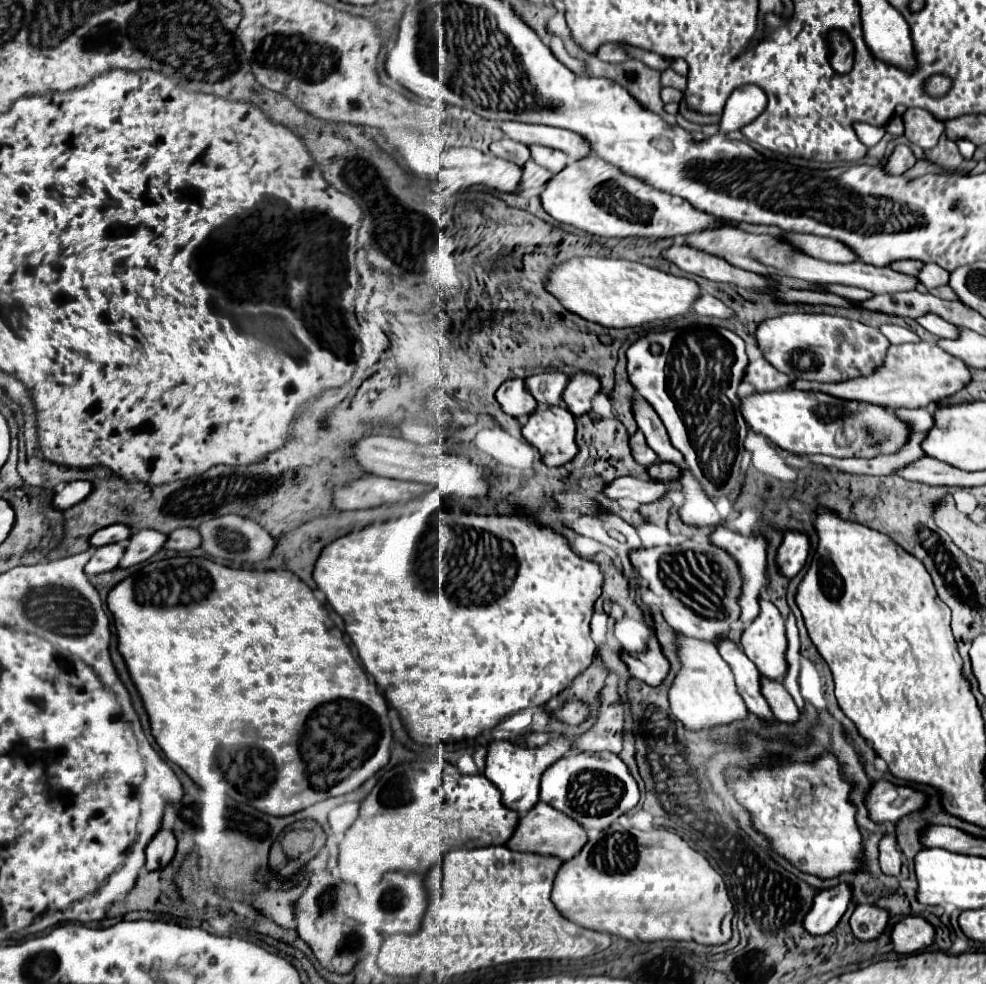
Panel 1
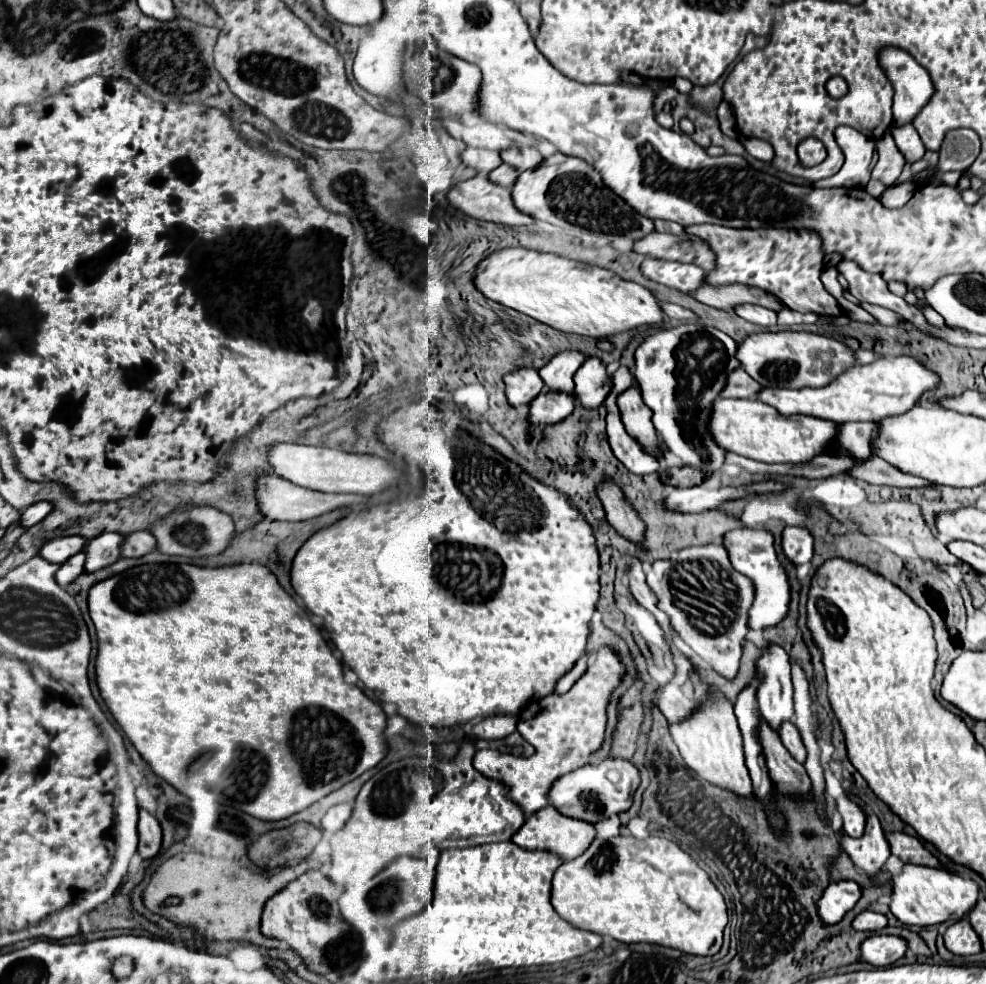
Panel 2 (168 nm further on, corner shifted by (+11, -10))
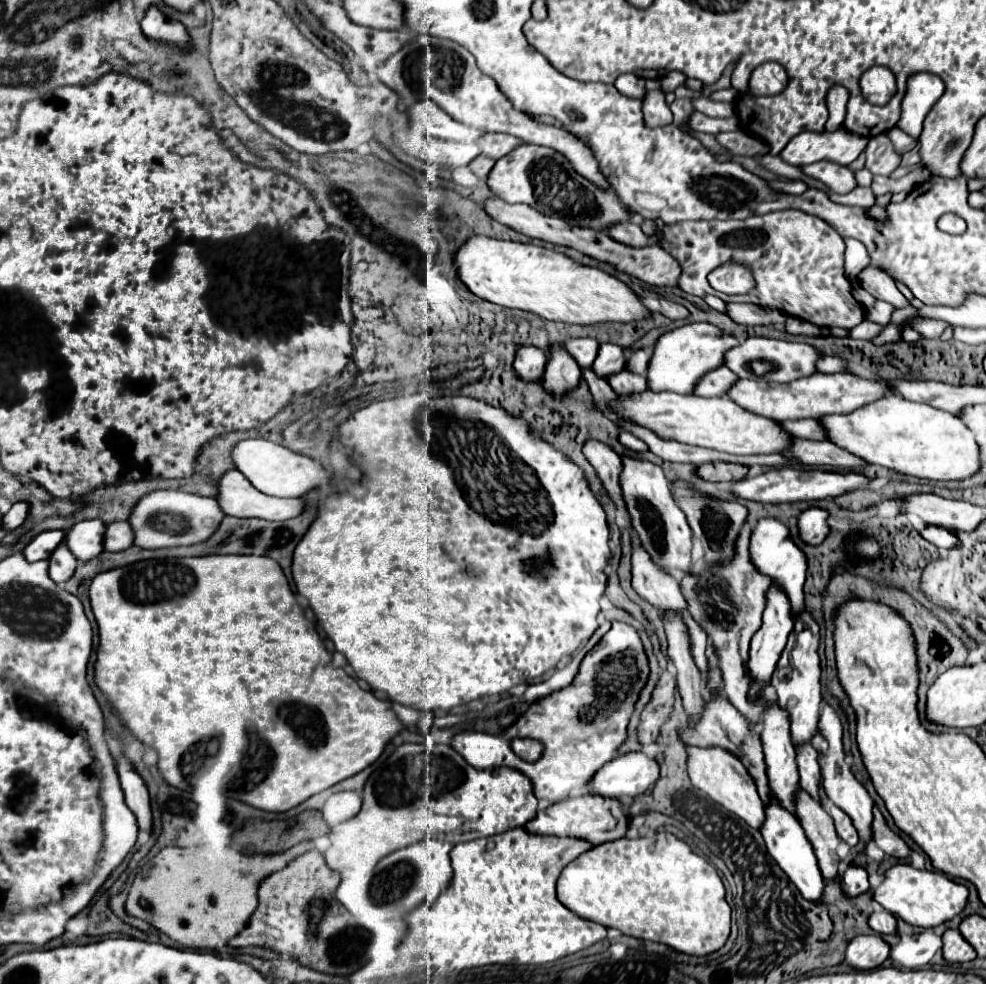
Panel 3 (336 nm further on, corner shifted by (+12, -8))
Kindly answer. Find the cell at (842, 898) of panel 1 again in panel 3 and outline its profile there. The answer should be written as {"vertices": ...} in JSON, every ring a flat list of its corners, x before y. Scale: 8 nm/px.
{"vertices":[[849,866,841,878,843,890,847,896,859,896,869,890,869,880,867,880,867,870,859,866]]}

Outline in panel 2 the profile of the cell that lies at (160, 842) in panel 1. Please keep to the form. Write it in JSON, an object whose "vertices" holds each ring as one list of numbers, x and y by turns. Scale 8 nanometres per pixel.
{"vertices":[[140,810,140,820,138,820,138,834,140,834,140,844,138,844,138,854,142,860,150,860,160,852,162,846,162,830,158,820,148,814,146,810]]}

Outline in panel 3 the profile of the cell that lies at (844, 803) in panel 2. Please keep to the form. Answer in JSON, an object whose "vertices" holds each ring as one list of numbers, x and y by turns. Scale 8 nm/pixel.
{"vertices":[[833,804,829,806,827,812,831,814,831,818,833,818,833,822,835,822,837,836,839,836,843,842,847,842,849,846,857,846,857,842,859,842,859,834,857,834,857,830,853,828,851,818,849,818,841,808,837,808,837,806,833,806]]}

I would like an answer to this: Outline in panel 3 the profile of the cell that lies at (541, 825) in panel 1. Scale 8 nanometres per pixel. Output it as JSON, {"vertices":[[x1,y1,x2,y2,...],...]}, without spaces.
{"vertices":[[587,794,581,798,569,798,557,804,551,804,545,810,539,810,537,816,527,824,529,832,535,834,551,834,551,836,571,836,583,838,591,844,601,844,609,840,623,838,629,830,629,816,623,810,623,804,617,798,605,798,599,794]]}

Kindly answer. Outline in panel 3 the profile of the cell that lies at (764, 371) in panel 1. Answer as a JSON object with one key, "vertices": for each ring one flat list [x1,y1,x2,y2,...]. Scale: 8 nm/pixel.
{"vertices":[[719,366,713,372,707,372,697,382,697,388,693,390,693,394,697,394,697,396,725,396,725,392,731,388,733,380,737,380,737,376,733,372,729,372,729,368]]}

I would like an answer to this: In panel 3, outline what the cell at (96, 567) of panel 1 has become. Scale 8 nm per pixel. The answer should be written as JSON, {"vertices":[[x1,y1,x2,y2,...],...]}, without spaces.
{"vertices":[[59,544,49,556,49,578,57,584,67,582,77,568,77,558,69,552,65,544]]}

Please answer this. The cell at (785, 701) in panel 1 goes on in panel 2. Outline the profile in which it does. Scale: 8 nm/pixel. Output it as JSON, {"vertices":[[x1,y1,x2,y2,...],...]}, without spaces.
{"vertices":[[784,722,780,728,778,728,778,734,780,734,780,740,782,744,788,748,788,752,798,760,798,762,804,762,806,758,806,748,800,740,800,734,796,732,796,726,792,722]]}

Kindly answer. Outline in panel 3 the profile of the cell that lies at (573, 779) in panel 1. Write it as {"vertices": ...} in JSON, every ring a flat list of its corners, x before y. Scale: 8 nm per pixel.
{"vertices":[[629,752,607,762,591,780,591,792,617,796,619,800,635,798,659,778,659,762,645,752]]}

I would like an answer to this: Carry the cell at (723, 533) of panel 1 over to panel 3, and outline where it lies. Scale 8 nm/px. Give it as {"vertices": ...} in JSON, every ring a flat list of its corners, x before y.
{"vertices":[[761,518,753,530,749,552,751,552,751,562,757,566,757,570,765,572,767,576,771,576,773,582,783,586,783,590,787,592,787,596,791,600,793,616,797,612,801,612,801,608,805,604,803,602,803,584,805,584,805,576,807,576,807,556,791,540,789,526,785,522,781,522,779,518]]}

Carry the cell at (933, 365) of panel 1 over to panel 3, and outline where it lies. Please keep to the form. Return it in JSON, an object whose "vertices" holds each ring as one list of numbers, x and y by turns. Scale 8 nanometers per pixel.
{"vertices":[[849,372,837,374,813,374,805,380,793,380,789,384,765,384,765,380,737,380,727,396,741,408,761,414,771,420,799,420,819,418,823,414,849,414,859,406,875,402,889,392,889,384,877,376,859,376]]}

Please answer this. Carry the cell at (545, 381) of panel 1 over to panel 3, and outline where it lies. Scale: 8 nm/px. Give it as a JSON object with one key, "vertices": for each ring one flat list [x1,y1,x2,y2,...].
{"vertices":[[569,338,565,342,565,348,577,360,579,366,591,366,595,356,597,356,599,342,593,338]]}

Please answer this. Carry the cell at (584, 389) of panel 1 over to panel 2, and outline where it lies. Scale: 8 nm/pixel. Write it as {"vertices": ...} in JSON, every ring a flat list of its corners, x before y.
{"vertices":[[588,358,578,374,574,374,574,398,578,398,580,406,586,406,586,410,596,410,602,406,606,394,610,392,610,386,606,380,606,366,598,358]]}

